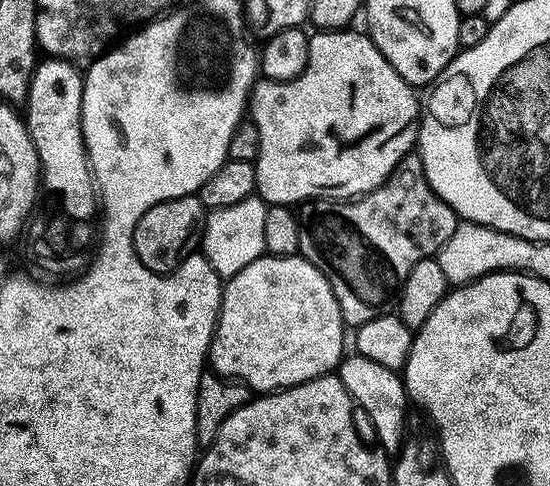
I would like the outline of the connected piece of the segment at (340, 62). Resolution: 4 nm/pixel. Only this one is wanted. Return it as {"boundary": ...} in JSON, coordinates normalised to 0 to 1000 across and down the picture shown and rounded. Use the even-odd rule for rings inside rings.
{"boundary":[[[649,60],[624,64],[587,64],[571,70],[562,82],[562,140],[542,163],[527,171],[469,169],[456,187],[456,253],[467,259],[467,286],[475,305],[467,311],[464,333],[467,340],[467,401],[480,409],[484,420],[500,426],[533,426],[555,422],[564,414],[640,414],[660,401],[673,401],[687,393],[729,342],[742,319],[753,317],[765,284],[765,247],[769,243],[767,206],[758,206],[760,189],[744,169],[724,150],[696,117],[693,103],[680,93],[669,70],[655,72]]]}

